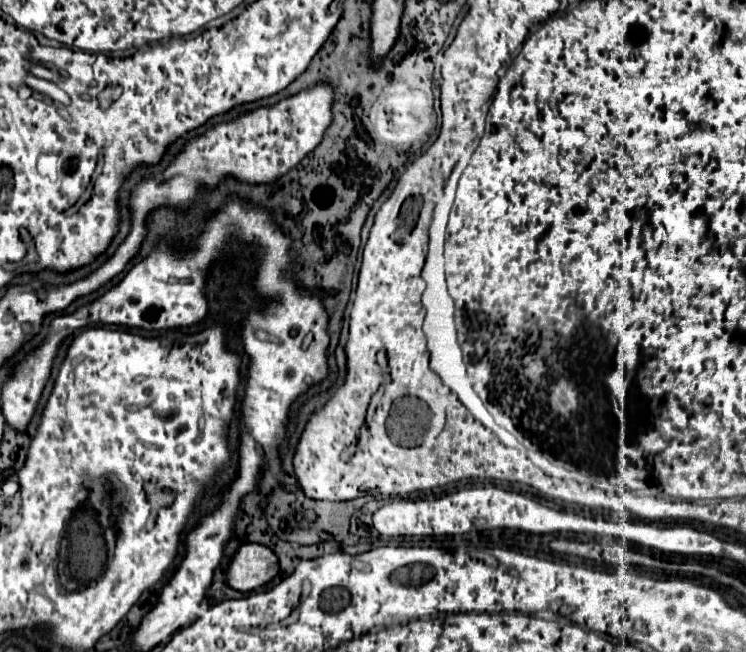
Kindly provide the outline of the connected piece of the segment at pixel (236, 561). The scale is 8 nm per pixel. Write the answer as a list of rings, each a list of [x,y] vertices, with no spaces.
[[[243,544],[229,566],[227,584],[241,592],[251,592],[279,574],[275,552],[263,544]]]

